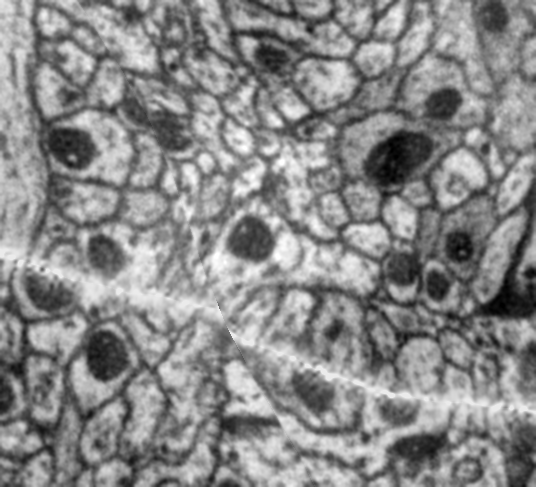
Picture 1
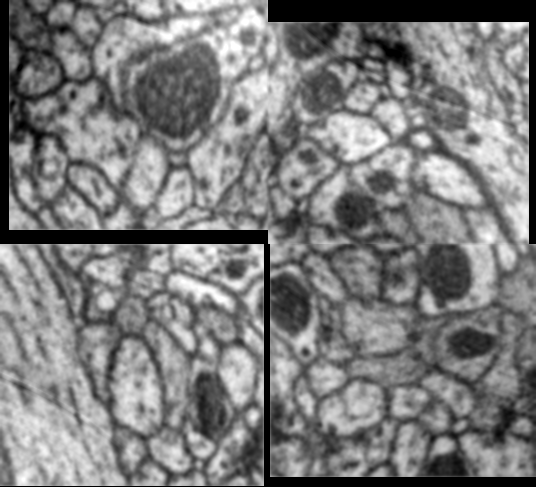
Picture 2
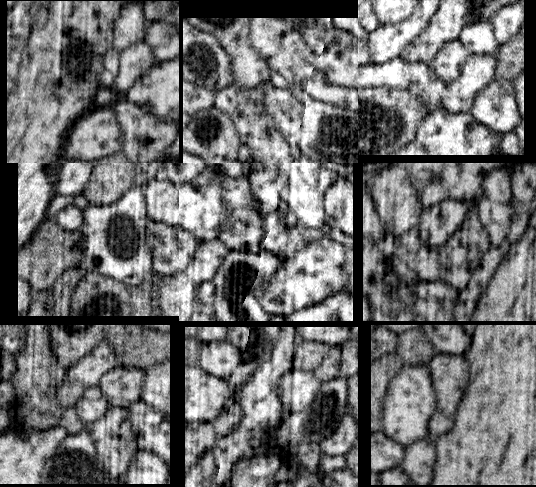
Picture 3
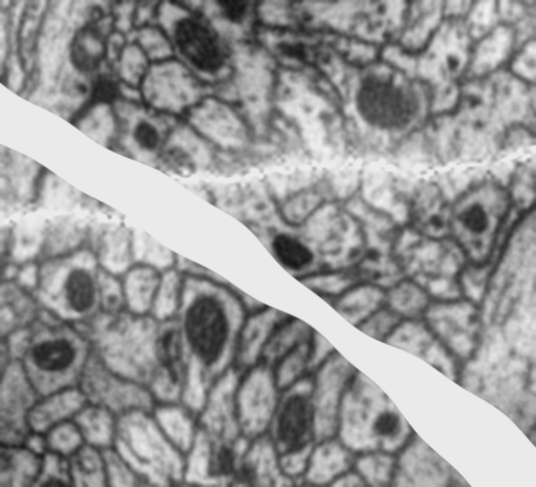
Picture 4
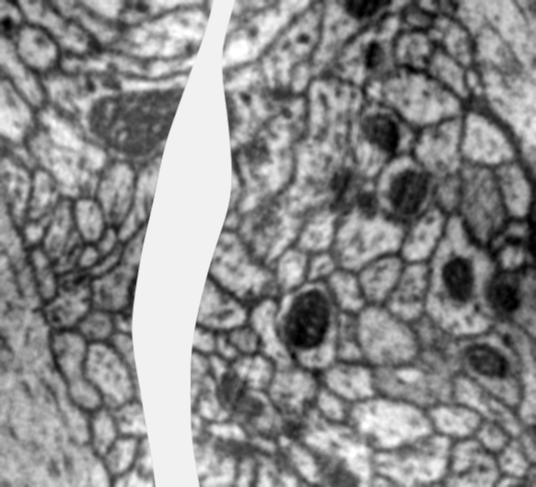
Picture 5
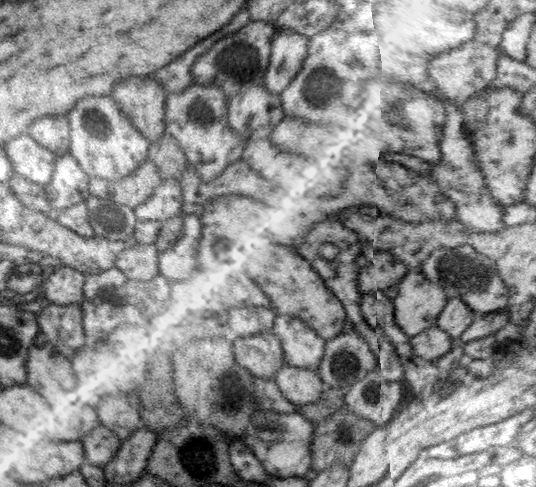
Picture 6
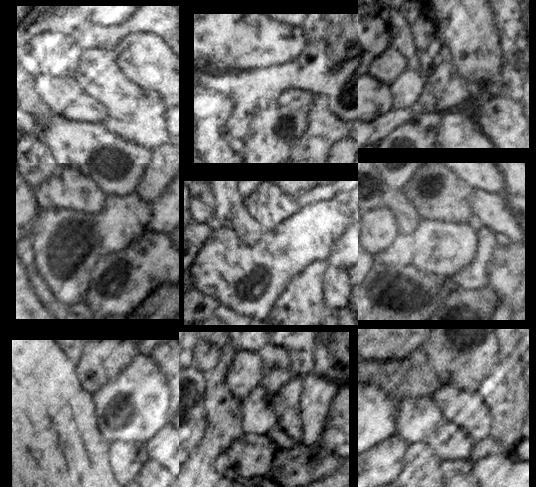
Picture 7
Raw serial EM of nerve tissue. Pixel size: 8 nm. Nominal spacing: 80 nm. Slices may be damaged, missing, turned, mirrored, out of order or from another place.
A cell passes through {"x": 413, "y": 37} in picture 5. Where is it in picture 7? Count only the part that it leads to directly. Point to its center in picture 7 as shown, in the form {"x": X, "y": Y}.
{"x": 389, "y": 66}

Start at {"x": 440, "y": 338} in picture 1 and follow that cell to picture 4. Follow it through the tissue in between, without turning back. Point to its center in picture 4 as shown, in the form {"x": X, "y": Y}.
{"x": 132, "y": 60}

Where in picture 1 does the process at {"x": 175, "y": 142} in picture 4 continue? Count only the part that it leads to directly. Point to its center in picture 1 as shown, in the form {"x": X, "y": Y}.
{"x": 400, "y": 274}

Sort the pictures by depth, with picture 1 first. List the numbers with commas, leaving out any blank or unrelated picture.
1, 7, 6, 4, 2, 3, 5

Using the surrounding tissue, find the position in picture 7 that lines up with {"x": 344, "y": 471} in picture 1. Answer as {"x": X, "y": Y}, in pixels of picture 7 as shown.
{"x": 298, "y": 48}

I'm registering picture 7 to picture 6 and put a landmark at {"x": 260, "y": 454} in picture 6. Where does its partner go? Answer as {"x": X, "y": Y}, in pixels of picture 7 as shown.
{"x": 452, "y": 266}

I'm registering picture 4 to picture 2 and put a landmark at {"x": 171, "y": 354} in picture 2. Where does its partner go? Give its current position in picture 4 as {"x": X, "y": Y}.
{"x": 336, "y": 368}

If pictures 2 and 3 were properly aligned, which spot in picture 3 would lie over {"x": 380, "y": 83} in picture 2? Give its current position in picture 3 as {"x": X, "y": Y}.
{"x": 145, "y": 27}

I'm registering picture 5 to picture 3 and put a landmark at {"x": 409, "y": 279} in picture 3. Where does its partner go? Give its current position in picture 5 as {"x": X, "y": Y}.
{"x": 101, "y": 267}

